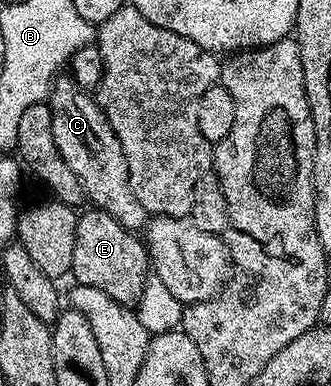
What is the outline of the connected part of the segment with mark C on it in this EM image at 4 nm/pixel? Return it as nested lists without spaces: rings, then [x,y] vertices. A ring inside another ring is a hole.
[[[61,73],[56,76],[49,88],[47,102],[51,109],[51,131],[55,133],[55,145],[59,149],[59,157],[63,157],[63,161],[67,161],[71,165],[75,177],[79,177],[85,190],[86,200],[96,210],[106,211],[111,217],[115,217],[115,221],[119,221],[119,225],[123,225],[128,231],[140,232],[146,226],[147,212],[143,209],[143,205],[139,205],[139,201],[131,189],[131,181],[127,173],[127,157],[123,157],[119,137],[115,137],[96,98],[92,94],[86,93],[74,81],[72,74]]]

